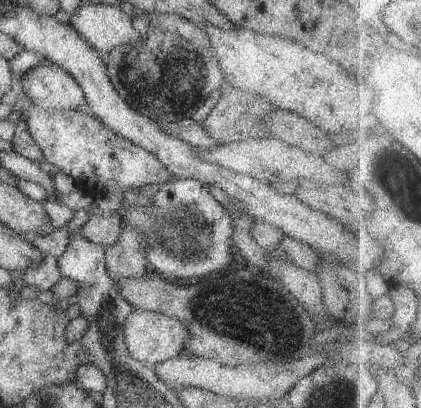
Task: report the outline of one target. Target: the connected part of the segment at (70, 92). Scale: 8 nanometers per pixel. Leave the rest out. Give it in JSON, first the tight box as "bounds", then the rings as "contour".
{"bounds":[20,62,85,110],"contour":[[[44,62],[29,70],[20,81],[31,103],[43,110],[85,109],[80,85],[58,65]]]}

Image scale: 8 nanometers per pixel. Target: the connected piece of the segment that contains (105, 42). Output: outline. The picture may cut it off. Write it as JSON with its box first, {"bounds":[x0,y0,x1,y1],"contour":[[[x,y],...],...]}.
{"bounds":[69,2,139,56],"contour":[[[82,2],[69,18],[76,34],[104,56],[113,48],[139,41],[132,20],[118,7]]]}

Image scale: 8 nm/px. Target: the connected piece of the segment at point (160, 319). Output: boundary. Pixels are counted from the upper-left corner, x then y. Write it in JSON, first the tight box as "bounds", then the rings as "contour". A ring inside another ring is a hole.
{"bounds":[124,308,189,366],"contour":[[[133,308],[124,326],[124,342],[128,354],[135,360],[154,366],[168,359],[176,358],[184,348],[189,337],[187,328],[179,320],[159,314],[156,311],[143,311]]]}

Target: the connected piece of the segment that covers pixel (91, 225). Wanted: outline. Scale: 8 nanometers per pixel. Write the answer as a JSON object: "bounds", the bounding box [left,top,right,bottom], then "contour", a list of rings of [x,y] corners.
{"bounds":[80,206,122,250],"contour":[[[103,206],[80,229],[81,237],[90,244],[101,246],[104,250],[119,239],[122,227],[117,213],[107,211]]]}

